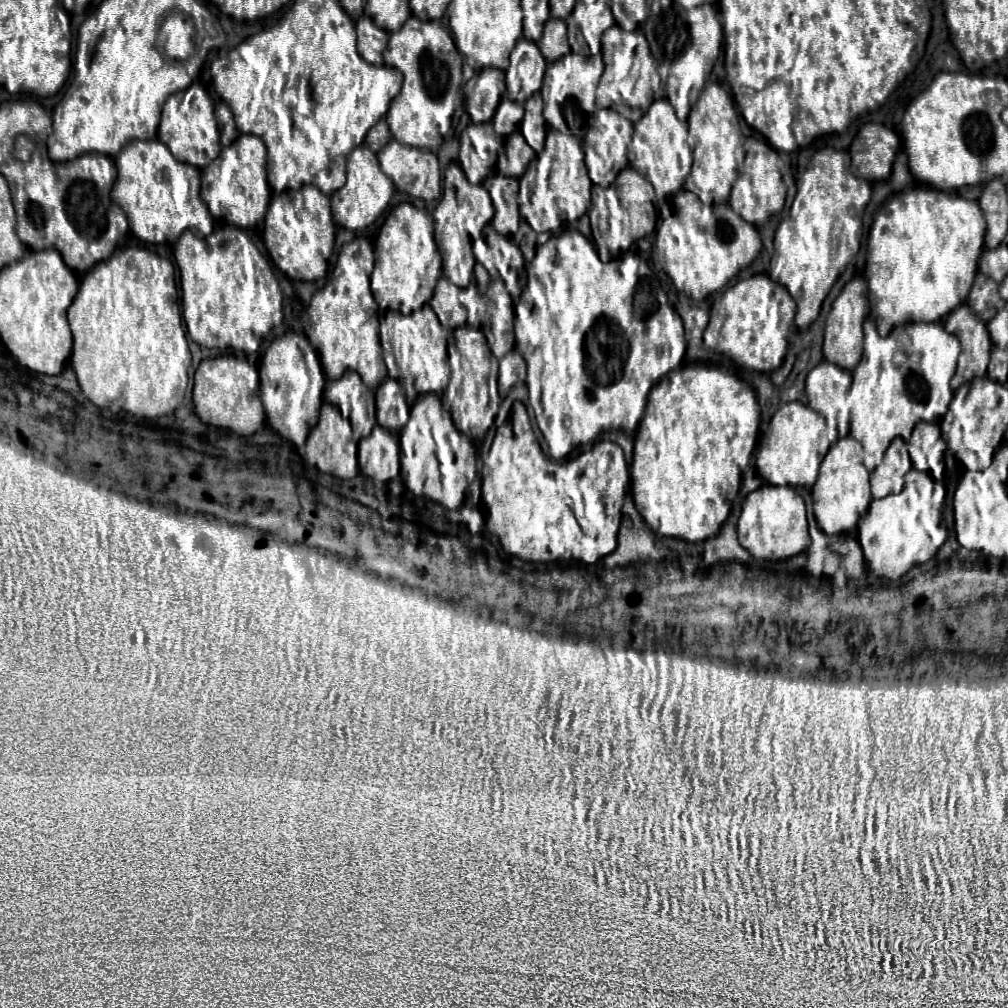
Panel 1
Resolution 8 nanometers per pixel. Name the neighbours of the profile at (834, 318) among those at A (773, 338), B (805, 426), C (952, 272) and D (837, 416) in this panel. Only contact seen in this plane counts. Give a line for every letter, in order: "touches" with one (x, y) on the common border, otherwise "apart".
A: apart
B: apart
C: touches (867, 294)
D: touches (836, 364)

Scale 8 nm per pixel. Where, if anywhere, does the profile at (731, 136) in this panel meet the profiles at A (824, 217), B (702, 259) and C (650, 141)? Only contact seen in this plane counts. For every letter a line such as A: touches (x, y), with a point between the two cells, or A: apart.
A: apart
B: touches (693, 193)
C: touches (687, 176)

